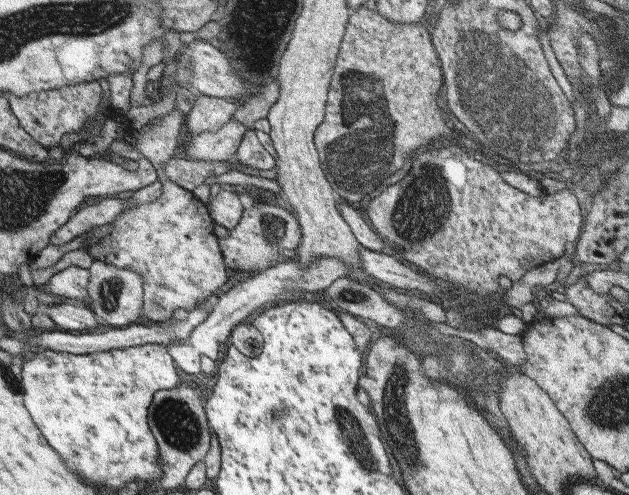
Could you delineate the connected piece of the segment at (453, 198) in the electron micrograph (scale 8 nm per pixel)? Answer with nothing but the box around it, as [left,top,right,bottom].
[362,140,581,299]

